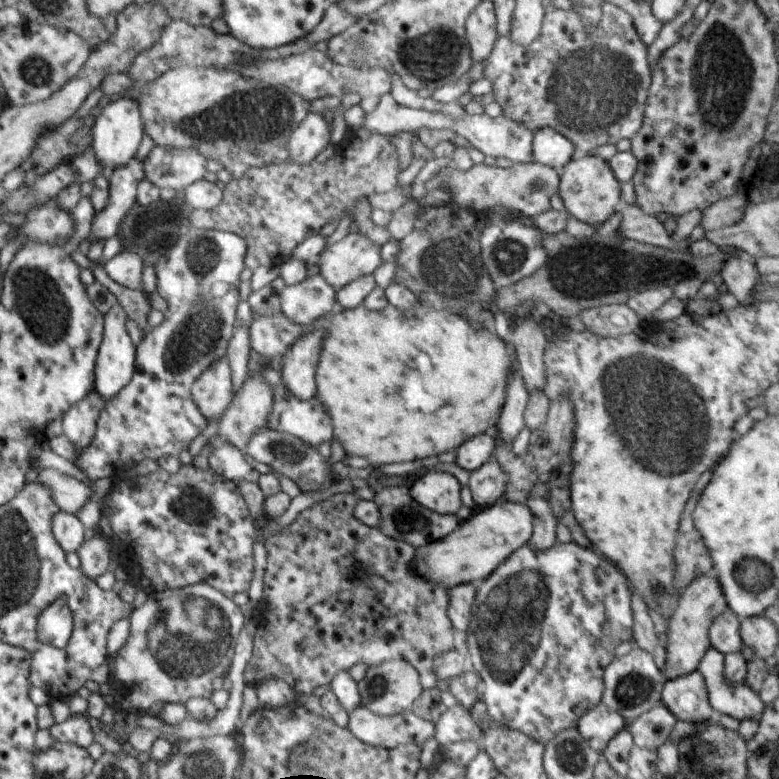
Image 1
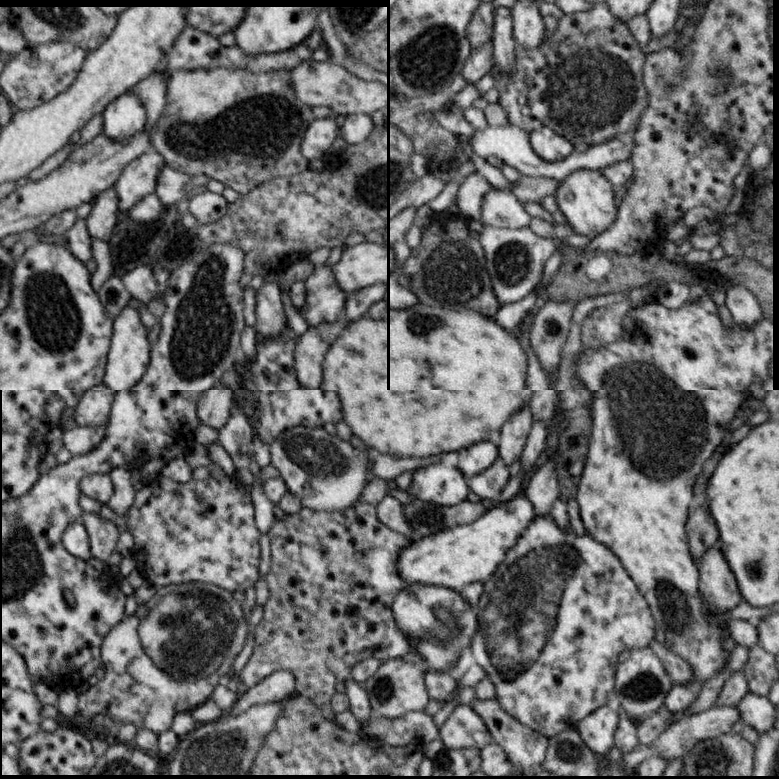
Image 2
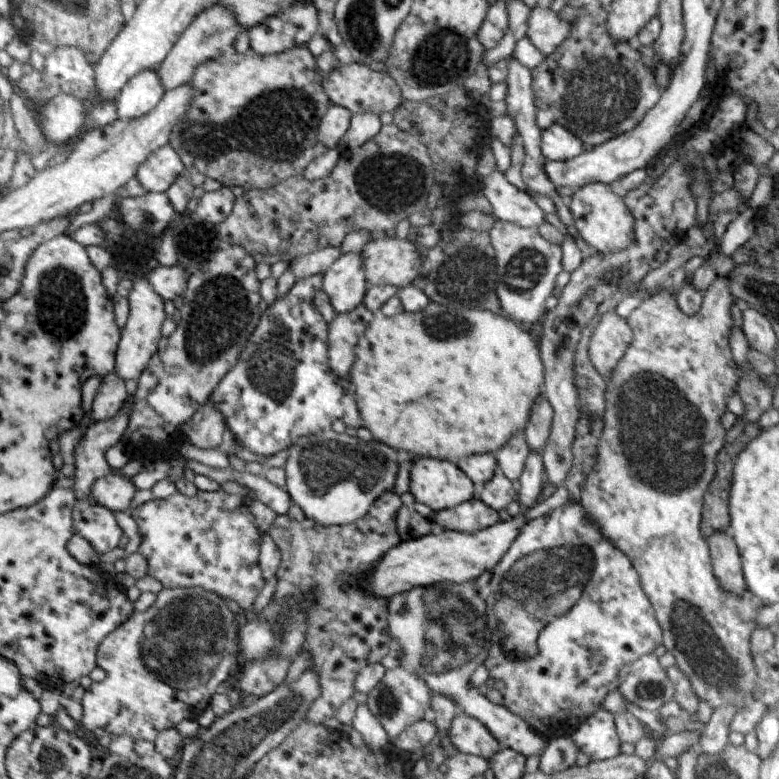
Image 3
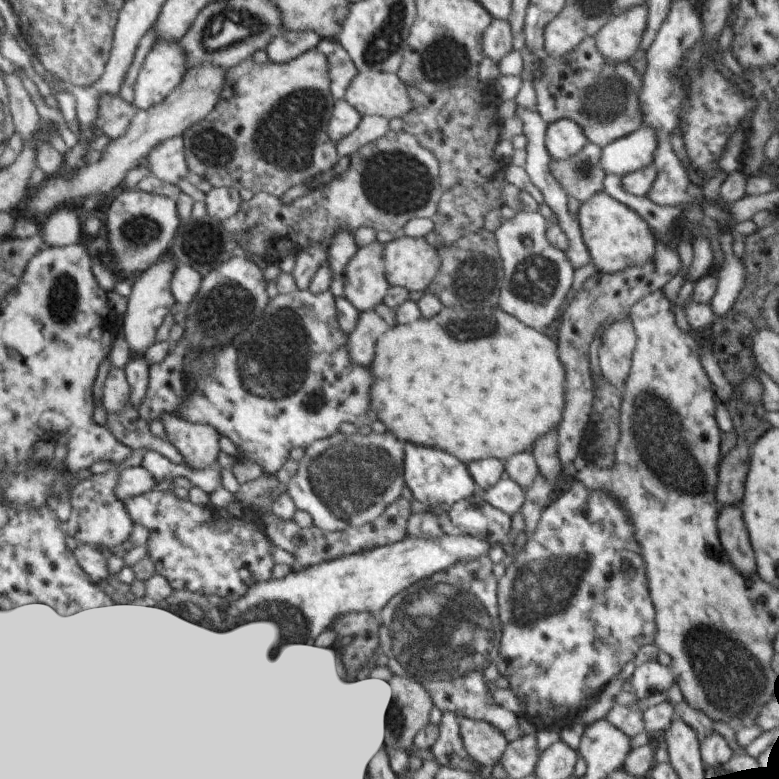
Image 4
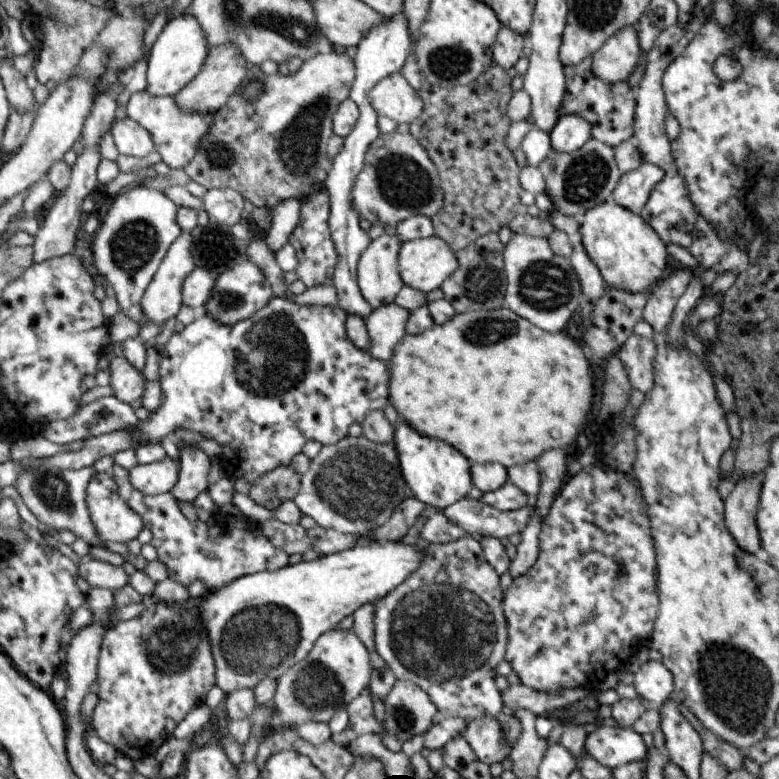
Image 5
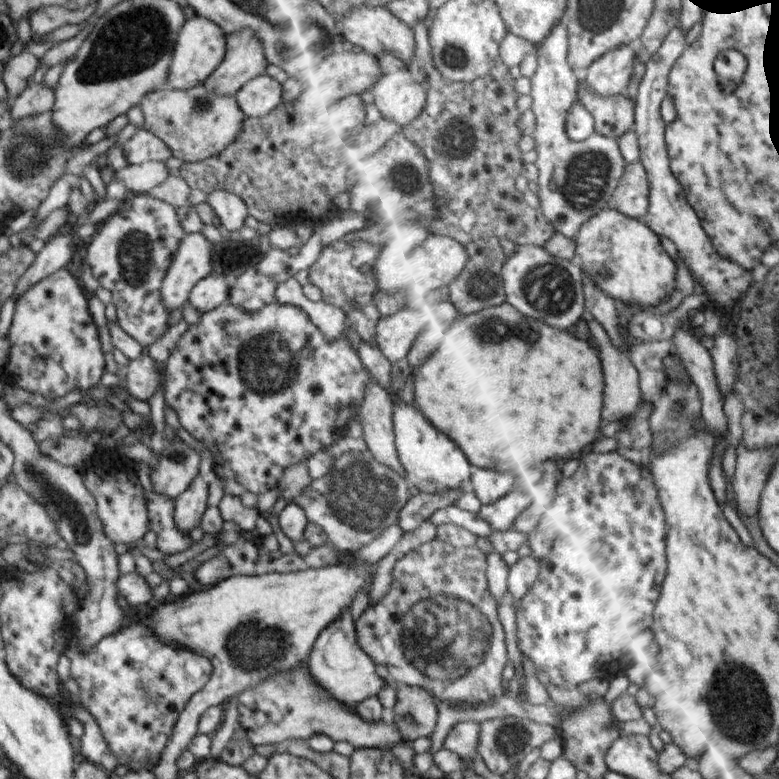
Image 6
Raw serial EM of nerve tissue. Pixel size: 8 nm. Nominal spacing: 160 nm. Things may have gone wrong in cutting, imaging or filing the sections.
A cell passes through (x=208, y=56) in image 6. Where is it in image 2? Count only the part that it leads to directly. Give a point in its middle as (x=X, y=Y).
(x=126, y=117)

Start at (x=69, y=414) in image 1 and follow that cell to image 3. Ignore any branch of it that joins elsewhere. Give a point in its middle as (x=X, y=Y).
(x=109, y=401)

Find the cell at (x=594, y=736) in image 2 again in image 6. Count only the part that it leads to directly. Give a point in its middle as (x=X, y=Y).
(x=633, y=756)

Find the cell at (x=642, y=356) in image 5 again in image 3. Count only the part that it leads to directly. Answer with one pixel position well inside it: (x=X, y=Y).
(x=613, y=335)

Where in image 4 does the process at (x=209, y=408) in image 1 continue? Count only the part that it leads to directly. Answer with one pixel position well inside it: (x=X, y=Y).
(x=199, y=444)

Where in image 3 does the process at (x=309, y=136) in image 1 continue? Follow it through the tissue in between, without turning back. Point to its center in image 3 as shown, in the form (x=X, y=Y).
(x=336, y=121)

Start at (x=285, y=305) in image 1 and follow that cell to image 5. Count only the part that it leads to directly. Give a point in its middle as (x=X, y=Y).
(x=379, y=278)

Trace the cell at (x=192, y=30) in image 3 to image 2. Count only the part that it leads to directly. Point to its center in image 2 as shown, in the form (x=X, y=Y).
(x=152, y=92)

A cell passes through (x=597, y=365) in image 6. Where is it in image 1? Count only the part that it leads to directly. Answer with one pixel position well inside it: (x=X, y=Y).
(x=402, y=385)

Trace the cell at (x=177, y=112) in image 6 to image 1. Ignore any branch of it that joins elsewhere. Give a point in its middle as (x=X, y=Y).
(x=123, y=184)

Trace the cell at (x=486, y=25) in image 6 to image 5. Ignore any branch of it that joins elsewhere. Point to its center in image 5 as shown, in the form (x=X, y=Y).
(x=454, y=45)

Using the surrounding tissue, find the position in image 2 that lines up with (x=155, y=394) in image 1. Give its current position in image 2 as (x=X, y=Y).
(x=157, y=390)

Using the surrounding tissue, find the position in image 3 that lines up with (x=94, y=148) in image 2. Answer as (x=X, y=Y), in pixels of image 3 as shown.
(x=97, y=141)

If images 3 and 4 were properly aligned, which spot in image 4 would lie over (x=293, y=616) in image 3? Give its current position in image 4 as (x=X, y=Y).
(x=293, y=616)

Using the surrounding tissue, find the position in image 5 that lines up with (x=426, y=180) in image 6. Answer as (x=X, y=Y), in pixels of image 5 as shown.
(x=428, y=184)

